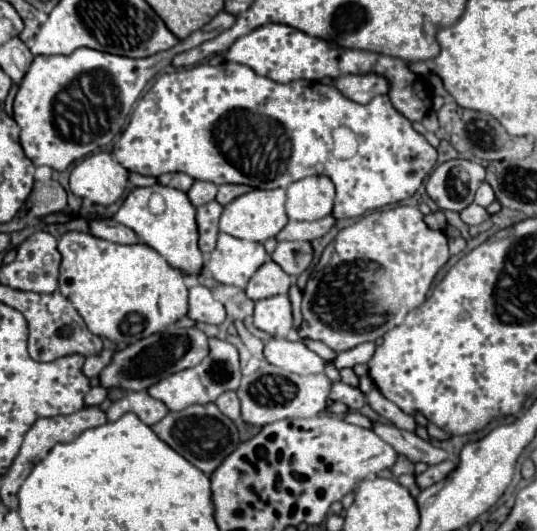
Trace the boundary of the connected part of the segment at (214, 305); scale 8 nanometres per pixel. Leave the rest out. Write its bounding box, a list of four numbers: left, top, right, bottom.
[189,285,225,323]

